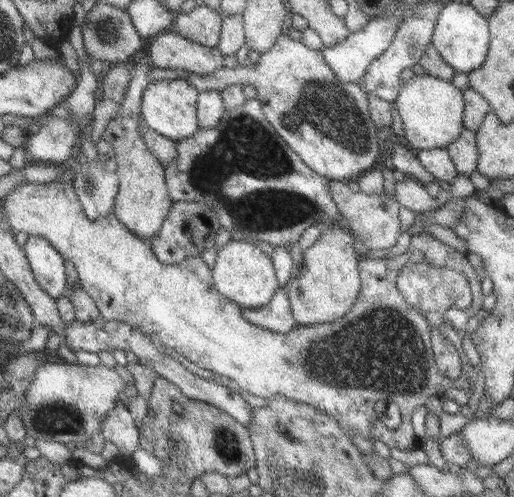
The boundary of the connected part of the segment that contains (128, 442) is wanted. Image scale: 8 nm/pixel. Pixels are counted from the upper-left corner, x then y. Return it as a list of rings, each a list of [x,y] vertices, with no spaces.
[[[119,402],[102,423],[101,433],[108,442],[118,446],[119,455],[133,458],[134,452],[141,447],[141,430],[128,411],[125,402]]]

